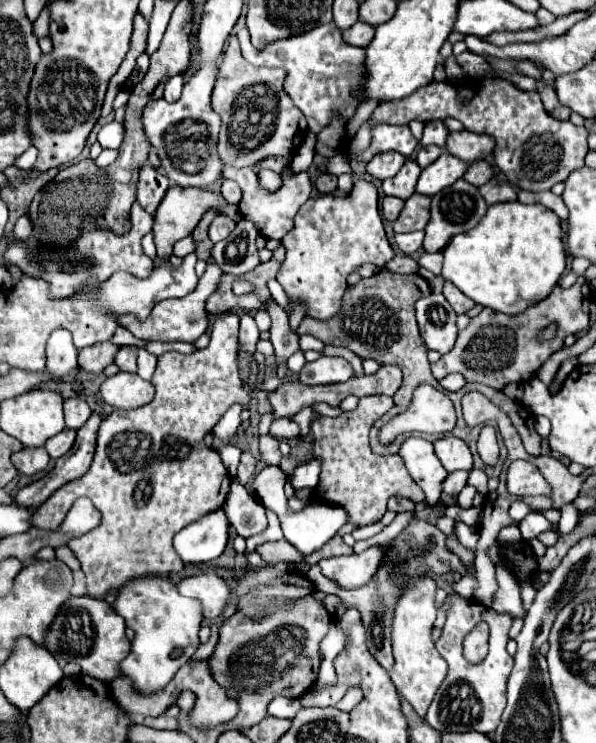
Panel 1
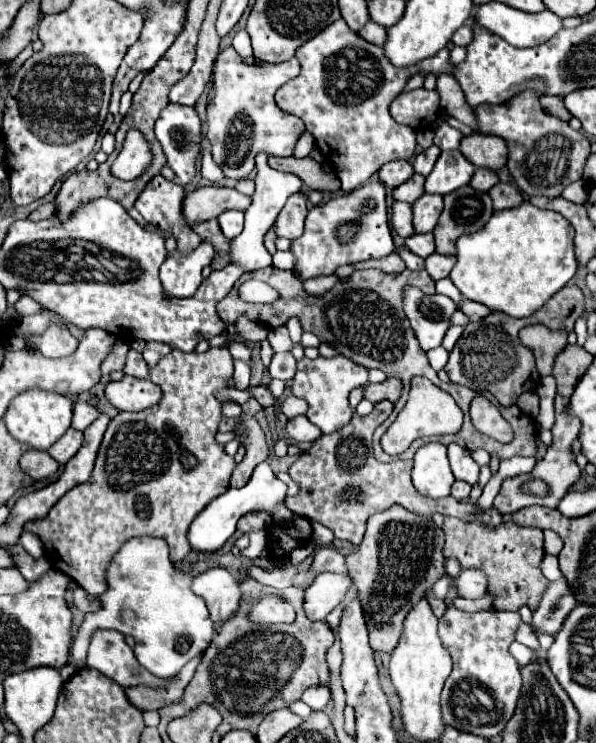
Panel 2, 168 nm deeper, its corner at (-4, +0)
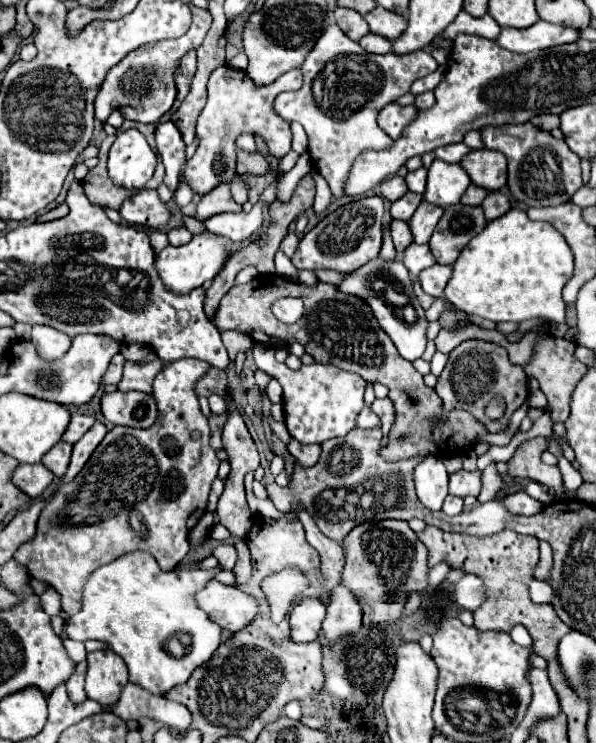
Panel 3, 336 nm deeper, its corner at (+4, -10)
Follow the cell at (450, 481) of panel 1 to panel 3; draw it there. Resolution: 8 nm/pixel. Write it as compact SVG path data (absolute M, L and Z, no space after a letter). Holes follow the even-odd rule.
M447 496L445 502L443 502L443 512L449 514L449 516L455 516L463 510L463 500L457 498L457 496Z

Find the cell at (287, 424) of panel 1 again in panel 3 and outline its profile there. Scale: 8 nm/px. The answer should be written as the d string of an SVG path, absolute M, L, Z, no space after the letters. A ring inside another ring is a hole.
M289 440L287 450L295 458L295 462L299 462L303 466L313 466L319 460L319 454L321 454L321 446L317 446L317 444L297 444L297 440Z

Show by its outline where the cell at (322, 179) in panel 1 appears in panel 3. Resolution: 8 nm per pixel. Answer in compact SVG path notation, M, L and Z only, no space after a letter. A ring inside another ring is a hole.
M237 148L236 170L241 176L247 176L247 174L263 176L267 172L273 172L273 166L265 160L265 156L261 156L261 154L247 154L247 152Z

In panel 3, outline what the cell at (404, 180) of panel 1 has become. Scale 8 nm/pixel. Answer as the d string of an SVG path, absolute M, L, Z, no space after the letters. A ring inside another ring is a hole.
M407 192L405 196L401 196L399 200L395 200L395 202L391 204L391 216L397 218L397 220L409 220L421 200L423 200L421 194Z

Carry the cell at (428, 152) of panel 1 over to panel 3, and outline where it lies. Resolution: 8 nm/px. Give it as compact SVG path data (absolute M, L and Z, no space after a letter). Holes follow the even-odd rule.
M421 166L421 168L413 170L413 172L409 172L409 174L405 176L405 180L407 180L407 186L409 186L411 192L423 194L423 192L425 192L425 180L427 180L427 168Z

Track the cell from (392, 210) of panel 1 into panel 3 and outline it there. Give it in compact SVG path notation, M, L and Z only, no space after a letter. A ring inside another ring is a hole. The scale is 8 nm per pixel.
M391 220L391 238L393 238L393 244L395 244L397 252L401 254L413 242L409 224L403 222L403 220Z

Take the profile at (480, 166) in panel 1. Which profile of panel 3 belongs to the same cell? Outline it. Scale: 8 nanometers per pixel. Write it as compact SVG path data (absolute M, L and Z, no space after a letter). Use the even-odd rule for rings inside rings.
M471 184L471 186L465 190L461 202L463 202L463 204L469 204L469 206L479 206L479 204L485 200L485 196L487 196L487 190L485 190L485 188Z

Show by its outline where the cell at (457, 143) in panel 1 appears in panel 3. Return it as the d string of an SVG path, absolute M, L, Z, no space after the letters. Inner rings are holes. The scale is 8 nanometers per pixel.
M481 148L463 156L459 166L469 174L471 182L487 190L499 190L507 182L507 160L501 152Z

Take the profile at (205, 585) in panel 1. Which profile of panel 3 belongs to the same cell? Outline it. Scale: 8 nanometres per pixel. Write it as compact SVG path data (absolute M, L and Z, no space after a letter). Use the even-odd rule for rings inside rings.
M209 580L207 586L195 594L195 600L215 624L229 632L245 628L257 614L257 600L253 596L217 580Z

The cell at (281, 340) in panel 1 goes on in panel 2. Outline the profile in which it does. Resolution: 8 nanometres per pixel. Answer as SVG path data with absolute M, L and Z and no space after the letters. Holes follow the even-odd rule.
M291 352L275 354L269 364L269 374L271 374L271 378L279 378L283 382L291 380L295 374L295 358L291 356Z

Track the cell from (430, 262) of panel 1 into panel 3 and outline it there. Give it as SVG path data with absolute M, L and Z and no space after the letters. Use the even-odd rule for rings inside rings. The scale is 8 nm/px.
M433 264L419 274L419 282L423 290L435 298L443 294L443 288L449 278L451 278L451 266L441 266L441 264Z

